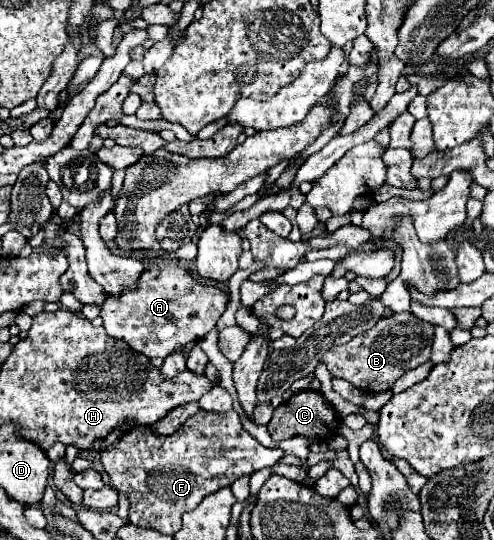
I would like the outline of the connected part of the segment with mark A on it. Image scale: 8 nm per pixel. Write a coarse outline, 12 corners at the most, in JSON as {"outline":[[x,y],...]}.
{"outline":[[180,266],[144,270],[102,306],[148,358],[202,340],[228,294]]}

